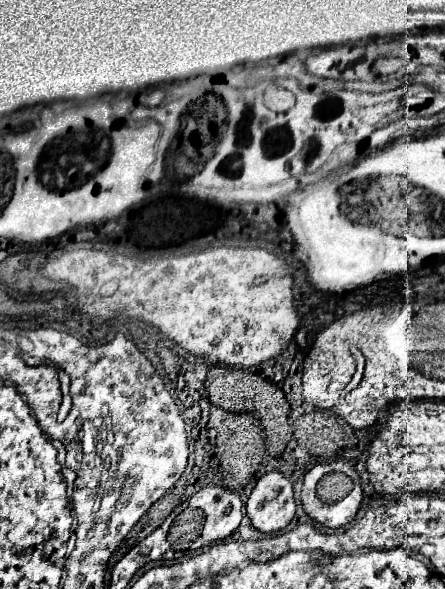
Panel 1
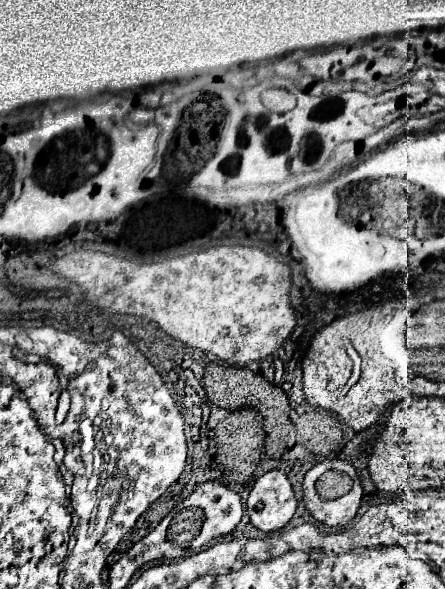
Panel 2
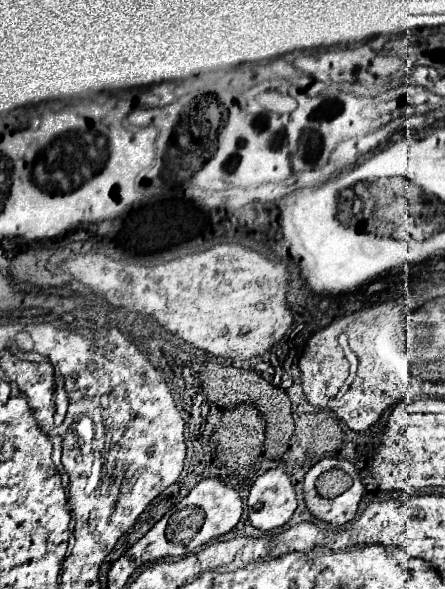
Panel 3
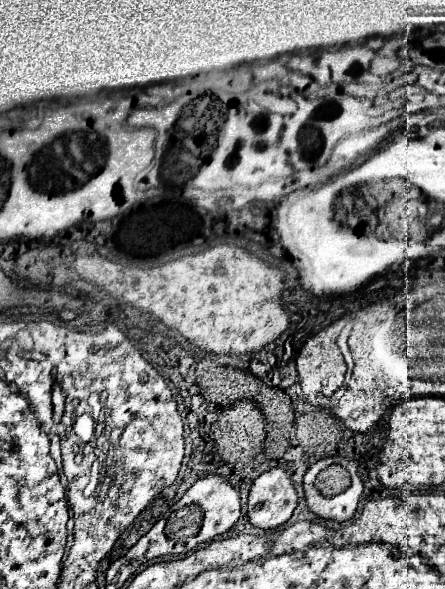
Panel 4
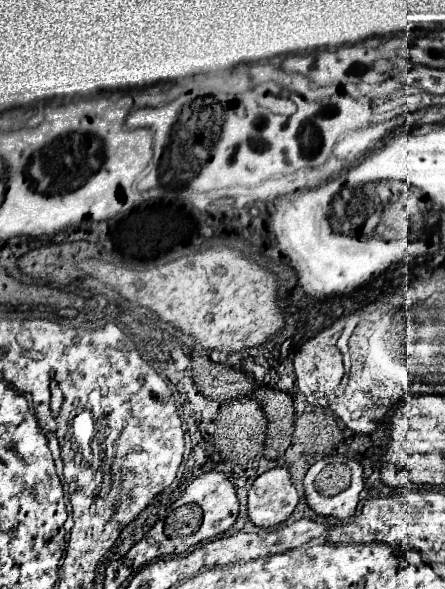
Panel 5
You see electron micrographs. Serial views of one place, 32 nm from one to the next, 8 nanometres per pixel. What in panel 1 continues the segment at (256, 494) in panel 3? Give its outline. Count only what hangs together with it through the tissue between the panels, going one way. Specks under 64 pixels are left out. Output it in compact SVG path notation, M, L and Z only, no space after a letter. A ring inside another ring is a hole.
M280 472L264 474L248 498L246 512L252 526L264 534L284 530L296 514L290 480Z

